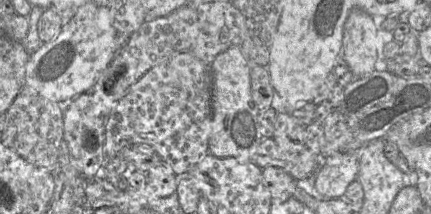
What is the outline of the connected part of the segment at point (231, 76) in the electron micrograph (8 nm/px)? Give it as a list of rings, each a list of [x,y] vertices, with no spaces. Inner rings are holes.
[[[240,46],[230,47],[218,54],[210,65],[213,80],[209,153],[215,157],[252,160],[258,145],[264,139],[261,134],[261,110],[252,96],[251,66]]]

